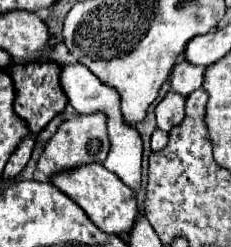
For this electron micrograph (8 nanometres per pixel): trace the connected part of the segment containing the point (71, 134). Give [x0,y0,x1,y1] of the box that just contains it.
[38,114,110,178]

